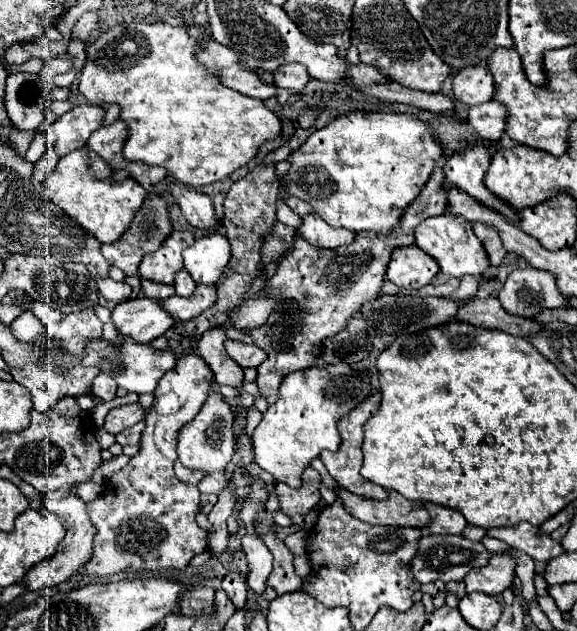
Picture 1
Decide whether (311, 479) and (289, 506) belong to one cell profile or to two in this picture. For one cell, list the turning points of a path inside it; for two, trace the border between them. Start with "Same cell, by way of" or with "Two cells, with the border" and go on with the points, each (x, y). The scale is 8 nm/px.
Same cell, by way of (303, 497)

